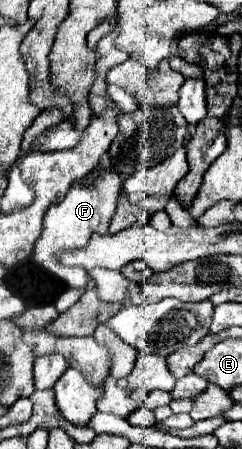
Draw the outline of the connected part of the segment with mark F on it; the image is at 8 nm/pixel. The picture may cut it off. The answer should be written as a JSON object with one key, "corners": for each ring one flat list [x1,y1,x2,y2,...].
{"corners":[[102,171,100,177,94,181,94,185,90,185,90,187,82,187,82,185,74,183,68,189,66,197,60,203,52,205,44,217,44,231,36,243,36,263,42,265,52,275,60,277,72,289,86,287,86,273,82,269,76,271,74,267,60,265,58,253,86,247,92,233,108,233,108,223,116,211,120,185,122,185,122,181,120,181,118,173,114,173,114,171,110,171,110,173]]}

